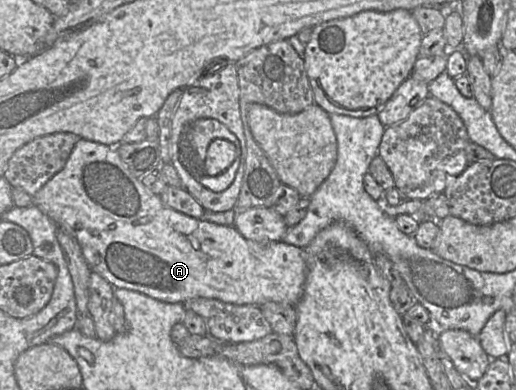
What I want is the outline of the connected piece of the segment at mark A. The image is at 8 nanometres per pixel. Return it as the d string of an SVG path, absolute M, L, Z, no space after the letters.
M79 139L75 144L64 168L49 179L44 186L33 196L33 205L38 207L60 229L76 239L80 245L82 255L92 271L102 276L113 288L124 288L140 292L144 295L166 303L186 303L195 298L217 299L224 303L235 305L262 306L266 302L277 302L295 306L302 298L307 278L308 264L306 250L282 241L259 243L243 237L233 226L223 226L203 219L187 216L167 207L159 195L153 194L134 176L122 162L117 150L86 139Z

